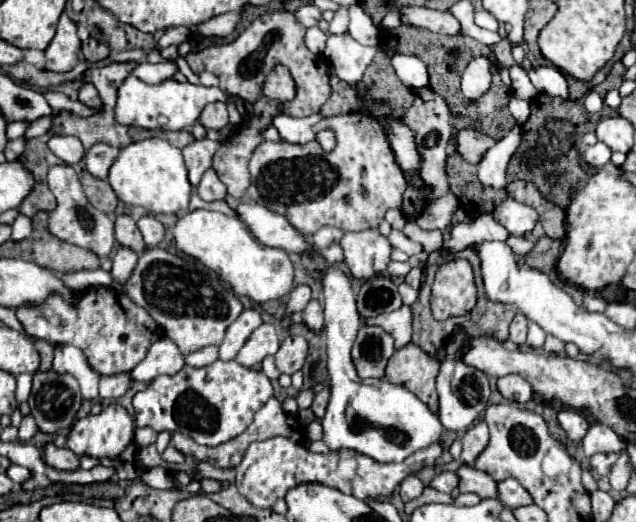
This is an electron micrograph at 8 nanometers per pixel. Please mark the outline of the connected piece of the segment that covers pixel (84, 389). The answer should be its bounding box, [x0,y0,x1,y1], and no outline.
[53,344,99,400]

